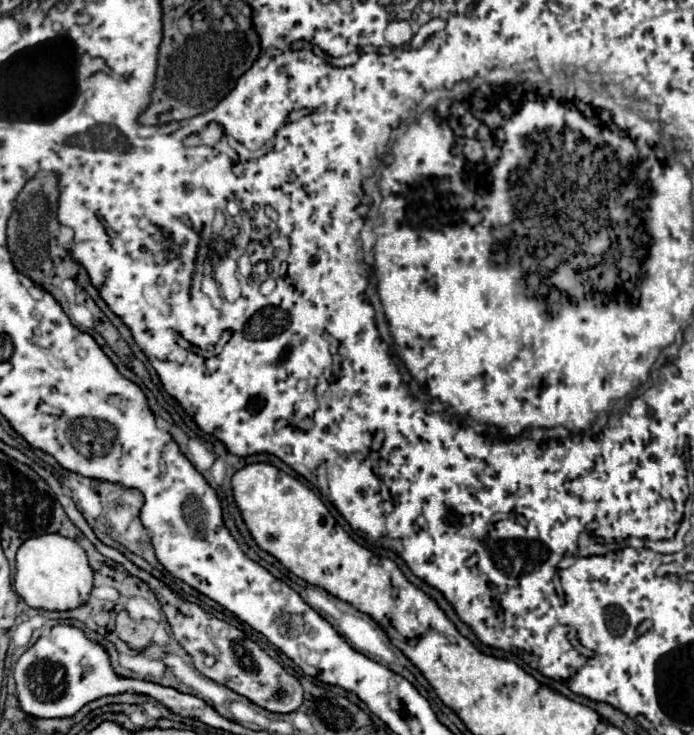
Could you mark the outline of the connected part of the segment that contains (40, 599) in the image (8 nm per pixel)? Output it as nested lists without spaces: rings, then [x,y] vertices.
[[[41,534],[25,540],[17,552],[15,568],[14,590],[33,608],[71,610],[85,604],[93,588],[93,570],[87,554],[75,540],[59,534]]]

